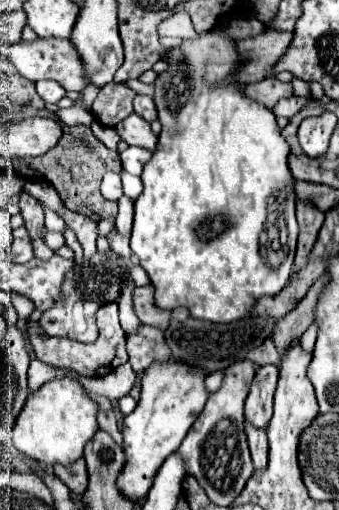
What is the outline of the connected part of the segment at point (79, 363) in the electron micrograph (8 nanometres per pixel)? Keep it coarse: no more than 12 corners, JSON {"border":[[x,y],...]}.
{"border":[[117,304],[97,310],[99,338],[69,338],[29,334],[35,358],[77,372],[105,376],[113,370],[125,334]]}

